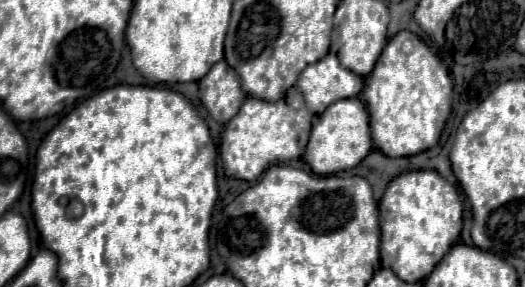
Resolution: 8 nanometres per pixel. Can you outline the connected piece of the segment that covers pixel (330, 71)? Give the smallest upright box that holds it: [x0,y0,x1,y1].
[296,28,367,114]

